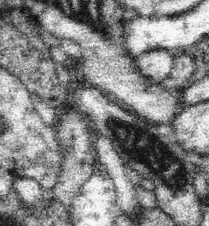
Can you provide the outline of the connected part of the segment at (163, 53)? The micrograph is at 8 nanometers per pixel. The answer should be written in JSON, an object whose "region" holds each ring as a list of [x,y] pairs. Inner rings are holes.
{"region":[[[155,49],[155,51],[143,53],[141,57],[133,58],[133,63],[139,73],[153,85],[170,84],[174,55],[172,51]]]}

